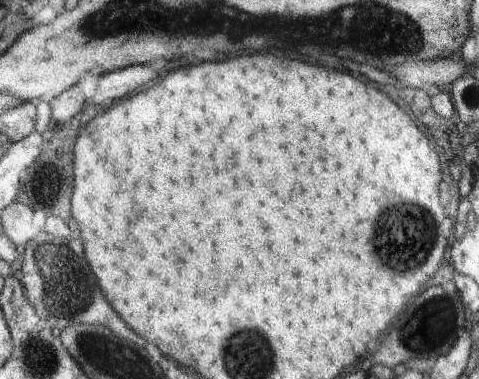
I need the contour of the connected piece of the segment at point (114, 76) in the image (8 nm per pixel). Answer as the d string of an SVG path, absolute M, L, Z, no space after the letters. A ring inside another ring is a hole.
M145 65L126 66L121 70L105 73L100 76L91 100L84 102L84 107L89 104L103 104L111 100L119 100L156 78L158 73L159 69L153 70Z

